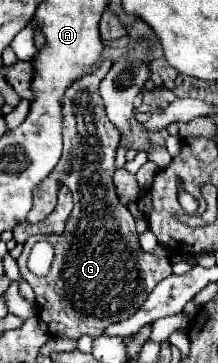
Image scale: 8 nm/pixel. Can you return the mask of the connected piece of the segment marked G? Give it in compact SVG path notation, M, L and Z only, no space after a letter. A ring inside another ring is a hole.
M104 59L92 73L84 75L82 79L76 79L68 91L62 97L62 131L64 131L64 147L66 147L66 159L68 153L74 153L74 169L72 173L66 177L62 171L52 171L42 183L62 183L68 189L72 189L76 207L68 217L66 223L66 231L62 235L34 235L24 243L24 251L22 255L16 259L18 269L22 273L22 277L30 283L30 287L34 289L36 295L36 307L38 311L48 311L50 321L48 331L54 337L68 337L68 339L80 339L82 335L90 335L92 339L98 339L102 335L102 331L116 321L124 321L130 315L134 315L134 311L138 311L138 307L142 307L142 303L146 301L146 297L150 295L150 291L166 277L170 277L172 273L172 265L168 257L154 257L150 253L144 253L140 243L138 243L138 233L136 233L136 223L128 211L126 205L122 205L116 197L114 191L114 183L112 183L112 175L114 175L114 157L116 157L116 149L120 143L120 133L118 129L110 123L110 119L106 117L104 111L104 103L98 95L98 85L100 81L106 77L108 69L112 67L110 59ZM40 239L46 239L48 243L52 243L56 255L54 255L54 263L52 269L46 277L36 277L26 269L26 259L28 253L32 249L32 245Z

